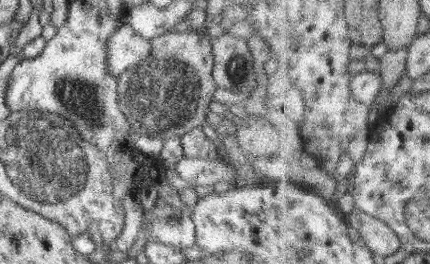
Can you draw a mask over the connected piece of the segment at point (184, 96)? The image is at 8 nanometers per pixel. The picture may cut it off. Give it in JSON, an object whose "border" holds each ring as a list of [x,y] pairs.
{"border":[[[197,31],[171,32],[156,37],[151,43],[151,55],[120,73],[118,97],[120,110],[127,115],[132,131],[138,136],[169,139],[184,137],[208,118],[216,80],[212,78],[213,54],[211,41]]]}

